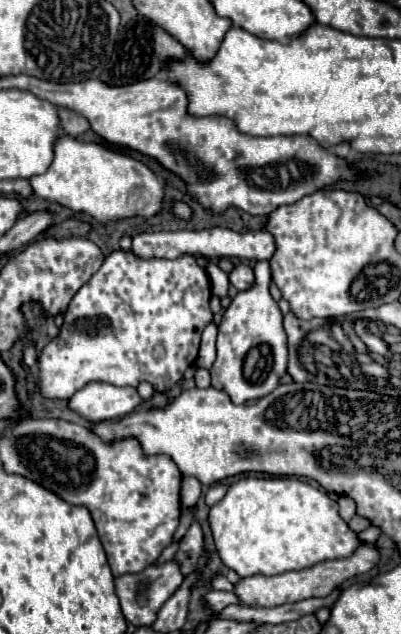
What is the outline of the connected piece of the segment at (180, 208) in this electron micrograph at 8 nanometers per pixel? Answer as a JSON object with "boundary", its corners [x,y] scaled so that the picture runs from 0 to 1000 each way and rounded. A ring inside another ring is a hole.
{"boundary":[[[441,315],[441,319],[431,319],[431,325],[426,325],[426,338],[431,338],[436,344],[451,344],[451,347],[476,347],[481,331],[476,331],[471,322]]]}

